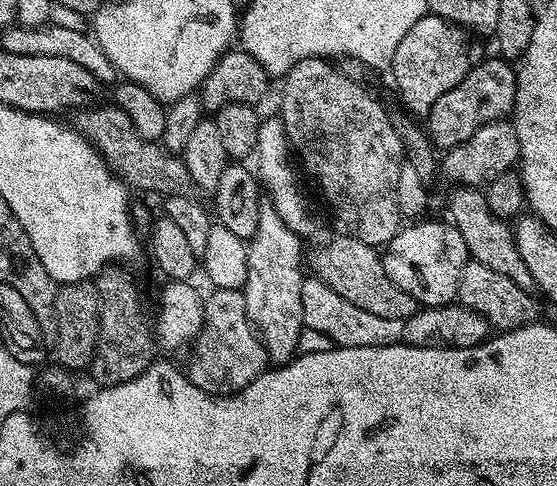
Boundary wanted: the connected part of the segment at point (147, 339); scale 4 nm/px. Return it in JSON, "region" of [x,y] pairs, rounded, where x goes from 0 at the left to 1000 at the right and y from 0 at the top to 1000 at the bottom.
{"region":[[[201,543],[169,574],[171,599],[178,603],[178,710],[167,739],[167,763],[180,796],[208,794],[235,786],[280,743],[282,695],[275,685],[268,646],[257,640],[250,597],[233,553]]]}

